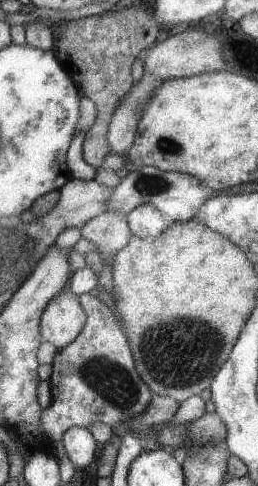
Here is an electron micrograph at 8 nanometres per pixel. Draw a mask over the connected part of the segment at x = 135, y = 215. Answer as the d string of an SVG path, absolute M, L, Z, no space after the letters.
M152 203L135 206L126 213L126 218L132 235L141 239L155 237L174 223Z

